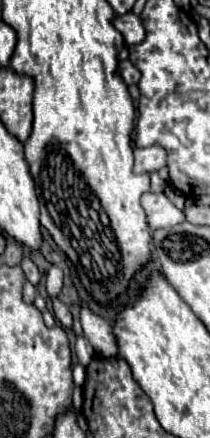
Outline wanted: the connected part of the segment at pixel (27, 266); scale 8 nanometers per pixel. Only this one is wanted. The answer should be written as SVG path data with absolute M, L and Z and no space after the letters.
M24 257L21 262L23 272L29 282L37 286L41 279L41 274L36 264L29 258Z

